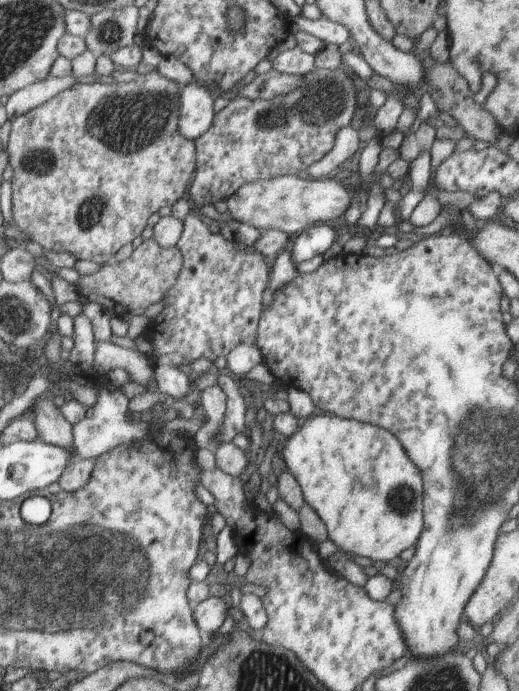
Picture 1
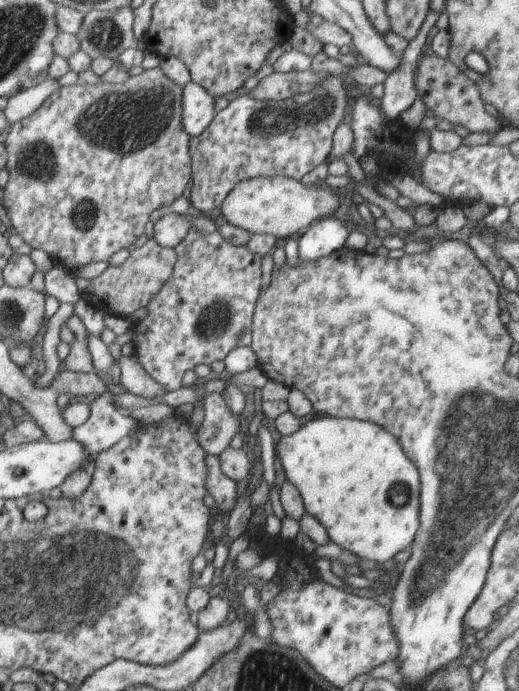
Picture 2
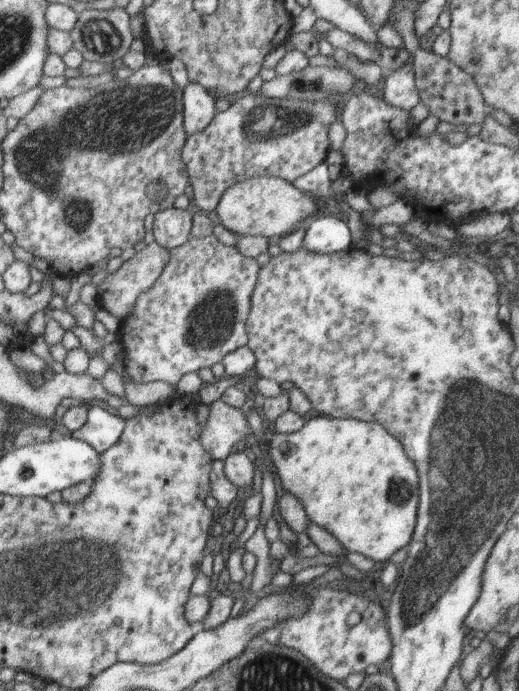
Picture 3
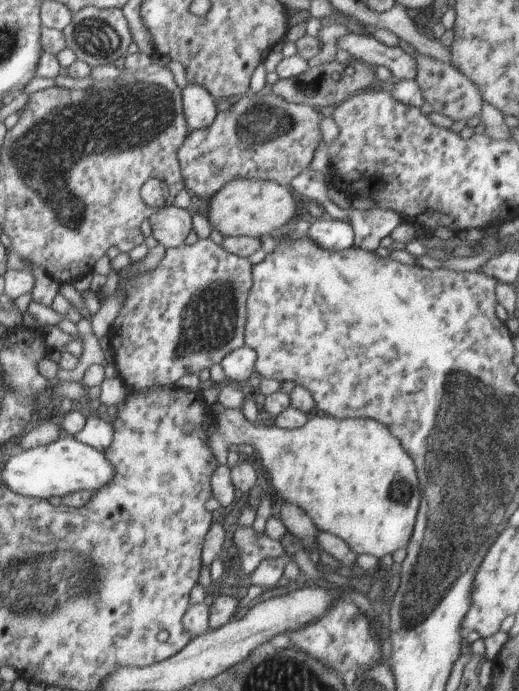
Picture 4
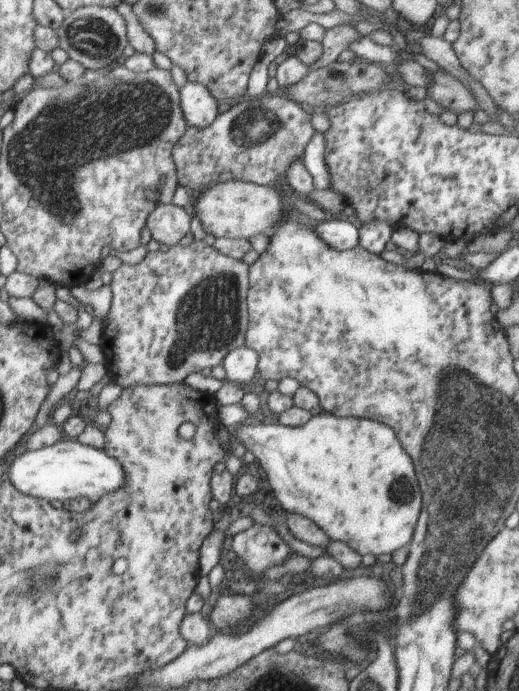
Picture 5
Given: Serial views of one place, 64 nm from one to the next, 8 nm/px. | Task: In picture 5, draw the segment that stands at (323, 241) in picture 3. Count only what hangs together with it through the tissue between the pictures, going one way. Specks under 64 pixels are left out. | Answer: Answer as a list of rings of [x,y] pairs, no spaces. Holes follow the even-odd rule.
[[[328,216],[314,230],[336,250],[345,251],[359,246],[359,226],[353,219]]]

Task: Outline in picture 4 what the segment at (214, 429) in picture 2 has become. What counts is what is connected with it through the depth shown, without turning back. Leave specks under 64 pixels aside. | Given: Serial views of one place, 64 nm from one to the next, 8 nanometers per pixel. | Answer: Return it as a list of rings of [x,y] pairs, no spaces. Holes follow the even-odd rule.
[[[228,408],[220,416],[213,415],[213,418],[213,425],[218,429],[218,432],[208,436],[208,445],[212,448],[212,453],[216,456],[219,466],[227,465],[229,452],[227,447],[230,445],[236,444],[240,448],[244,444],[252,446],[255,452],[254,460],[258,466],[267,470],[268,477],[272,480],[272,486],[274,486],[274,490],[276,490],[278,496],[282,498],[284,503],[290,503],[302,508],[319,528],[320,532],[330,533],[341,538],[357,555],[372,554],[372,556],[376,556],[378,559],[386,556],[386,554],[392,555],[398,548],[404,548],[409,543],[421,503],[421,488],[418,488],[418,476],[416,476],[416,468],[414,468],[412,458],[404,452],[404,448],[400,446],[400,442],[390,434],[390,430],[384,424],[380,424],[376,420],[364,420],[364,418],[345,418],[344,420],[338,420],[338,418],[332,418],[330,415],[317,416],[312,414],[304,426],[297,429],[283,429],[276,425],[265,426],[261,421],[253,423],[244,417],[241,410]]]

